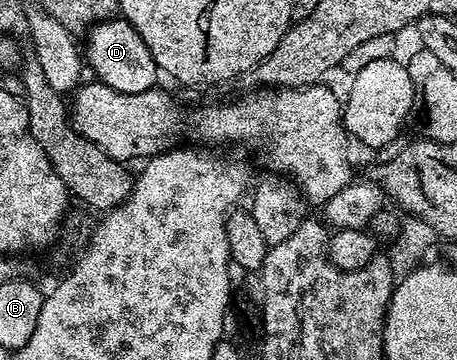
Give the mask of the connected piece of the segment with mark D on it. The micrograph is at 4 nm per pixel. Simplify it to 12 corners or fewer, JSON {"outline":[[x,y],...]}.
{"outline":[[123,17],[87,31],[86,66],[118,92],[157,85],[156,61]]}

